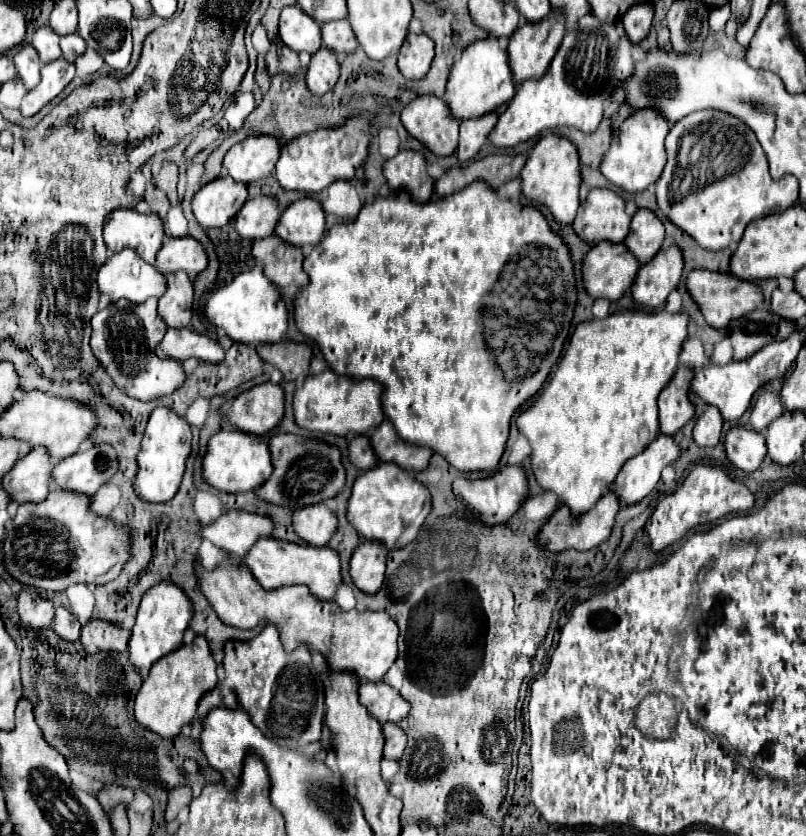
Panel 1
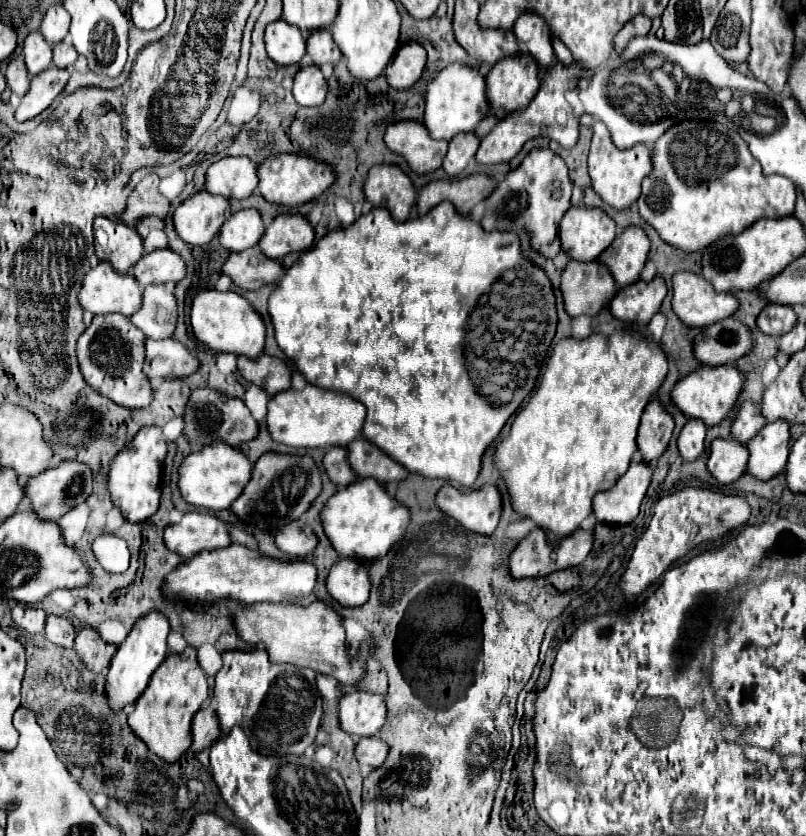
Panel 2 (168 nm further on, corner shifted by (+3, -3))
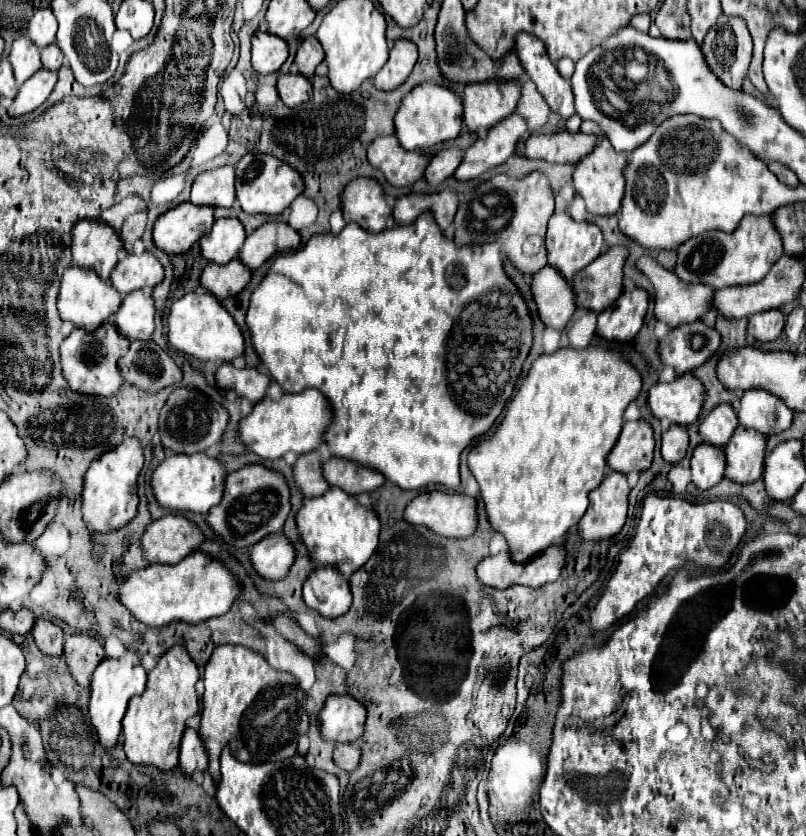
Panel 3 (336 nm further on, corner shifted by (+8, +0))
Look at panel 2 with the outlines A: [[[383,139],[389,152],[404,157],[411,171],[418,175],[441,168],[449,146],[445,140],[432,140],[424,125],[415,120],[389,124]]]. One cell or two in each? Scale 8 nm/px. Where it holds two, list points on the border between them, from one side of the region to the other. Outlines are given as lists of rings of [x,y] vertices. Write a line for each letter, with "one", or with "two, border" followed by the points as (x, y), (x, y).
A: one

